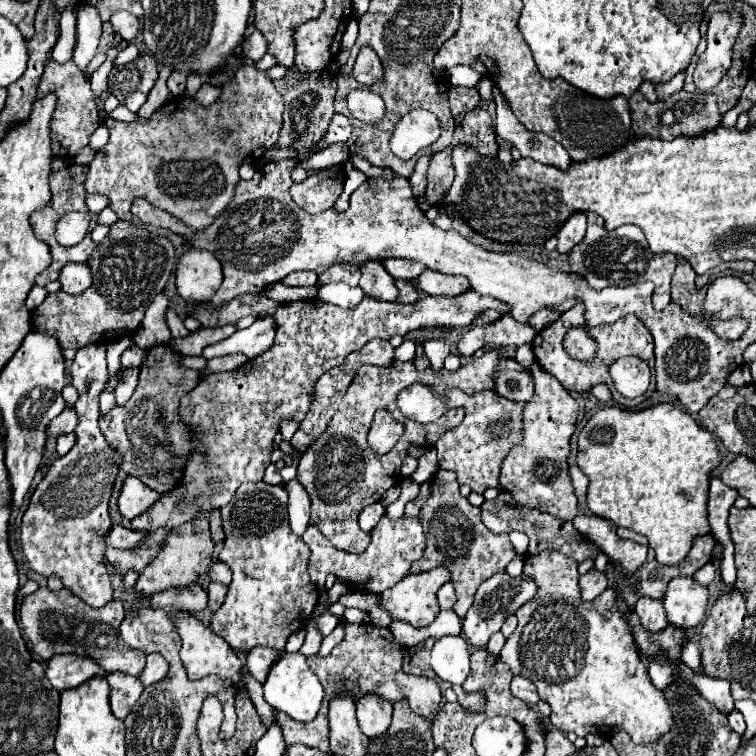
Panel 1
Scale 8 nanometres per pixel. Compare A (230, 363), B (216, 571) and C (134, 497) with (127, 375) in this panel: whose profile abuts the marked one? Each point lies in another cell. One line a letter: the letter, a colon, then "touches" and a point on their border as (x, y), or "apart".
A: apart
B: apart
C: apart

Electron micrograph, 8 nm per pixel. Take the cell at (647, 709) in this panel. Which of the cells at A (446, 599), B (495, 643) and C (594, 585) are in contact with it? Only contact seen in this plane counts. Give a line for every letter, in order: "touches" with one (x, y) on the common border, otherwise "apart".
A: apart
B: touches (502, 647)
C: touches (580, 592)

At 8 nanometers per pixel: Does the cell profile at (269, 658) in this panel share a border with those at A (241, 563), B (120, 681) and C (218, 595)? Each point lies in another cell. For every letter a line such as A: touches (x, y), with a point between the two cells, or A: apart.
A: touches (264, 646)
B: apart
C: apart

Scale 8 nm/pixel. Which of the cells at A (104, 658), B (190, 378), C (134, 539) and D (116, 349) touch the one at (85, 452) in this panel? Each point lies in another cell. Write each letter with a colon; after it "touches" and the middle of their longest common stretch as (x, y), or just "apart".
A: touches (84, 602)
B: touches (108, 442)
C: touches (106, 535)
D: touches (106, 360)

